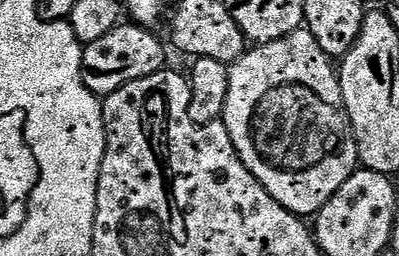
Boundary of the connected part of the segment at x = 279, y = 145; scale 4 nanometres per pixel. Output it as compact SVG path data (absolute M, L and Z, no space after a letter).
M299 30L290 36L273 40L270 44L258 44L257 46L251 47L237 62L229 65L229 71L230 78L228 80L228 96L224 123L228 134L232 138L234 148L238 151L239 158L244 162L247 170L261 182L264 190L268 190L268 194L272 194L272 198L276 198L276 202L280 202L280 206L284 206L296 216L303 218L313 217L338 193L340 186L344 186L344 182L348 182L348 178L354 175L360 164L358 143L354 137L354 127L346 109L342 87L338 81L335 61L331 57L326 56L324 50L320 50L320 42L316 42L316 38L309 30Z

